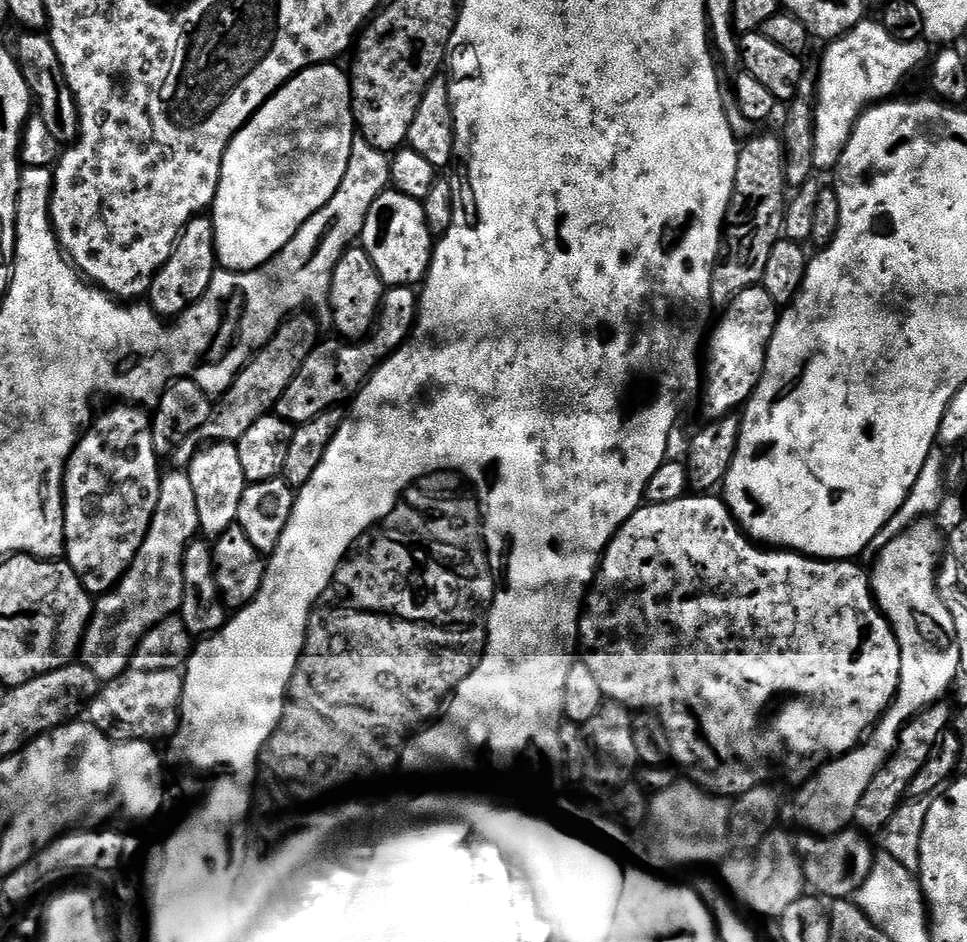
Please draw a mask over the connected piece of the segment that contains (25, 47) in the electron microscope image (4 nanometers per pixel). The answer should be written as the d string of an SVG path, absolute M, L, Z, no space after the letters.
M25 31L25 36L14 47L16 63L26 78L28 88L32 92L35 111L46 122L50 134L61 142L77 139L80 128L80 115L74 94L66 82L66 74L62 70L62 62L58 62L58 50L54 50L52 39L43 31Z

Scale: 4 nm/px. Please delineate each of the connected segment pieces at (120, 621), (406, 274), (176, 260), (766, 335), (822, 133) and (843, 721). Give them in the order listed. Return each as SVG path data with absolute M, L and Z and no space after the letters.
M165 471L160 477L158 506L132 565L124 572L124 577L115 588L103 593L95 601L92 618L80 641L79 663L85 664L96 675L97 681L107 682L129 671L136 643L155 624L180 611L184 593L184 550L197 539L200 523L197 503L194 502L194 488L190 486L187 471L172 471L176 472Z
M395 190L381 193L365 216L365 226L358 240L370 262L374 262L374 270L378 270L385 285L416 286L428 273L428 266L432 261L434 233L426 222L421 201Z
M199 214L180 231L180 237L172 247L172 253L154 274L146 293L148 307L161 318L179 316L190 305L204 297L212 275L217 269L216 235L212 217L208 214Z
M762 286L741 289L727 301L725 308L728 309L720 325L706 340L708 365L704 368L704 412L708 418L727 416L747 404L764 373L770 338L778 319L778 306Z
M865 18L854 25L845 36L839 36L831 41L820 60L818 79L816 82L816 129L814 130L814 162L817 169L835 169L840 163L842 154L846 150L846 142L850 142L850 134L854 130L856 120L865 108L891 97L892 92L920 63L927 61L930 56L929 41L921 38L918 40L899 40L886 30L883 24L875 19Z
M685 494L674 498L670 502L658 502L657 504L645 502L640 505L640 509L634 514L630 514L630 518L626 518L626 522L614 534L614 538L606 546L604 557L600 559L600 568L596 572L594 587L589 591L585 602L584 610L580 614L580 639L582 645L582 662L586 666L590 666L590 674L594 674L594 682L598 682L598 690L602 690L605 701L618 704L621 708L629 710L643 710L645 713L651 714L660 721L661 728L664 729L666 737L666 748L672 756L688 771L687 779L691 783L701 787L705 792L717 798L735 798L741 796L744 792L749 792L751 788L757 788L759 784L771 781L771 776L780 768L780 763L787 756L792 756L788 760L788 764L792 768L804 768L807 764L815 765L817 762L823 761L825 758L835 758L843 756L845 752L851 752L869 735L870 729L879 721L880 717L893 707L896 693L902 688L902 673L904 671L904 654L902 651L901 637L896 635L892 629L892 623L884 617L880 610L879 604L872 593L872 582L867 571L864 572L856 565L855 559L846 560L825 560L821 557L793 550L781 550L775 546L761 546L759 543L753 542L748 533L736 523L735 516L728 509L728 505L723 499L716 494Z

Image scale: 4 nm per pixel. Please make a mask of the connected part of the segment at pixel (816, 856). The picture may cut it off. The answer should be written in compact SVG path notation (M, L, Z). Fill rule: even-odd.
M841 830L831 836L803 834L795 837L794 847L804 868L804 878L809 889L815 890L821 897L852 898L866 882L872 869L874 851L865 833L860 830ZM820 892L821 893L820 893ZM824 895L824 896L823 896Z

